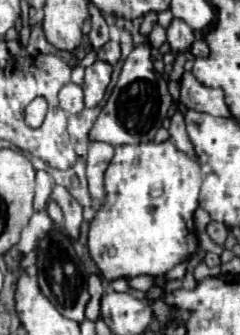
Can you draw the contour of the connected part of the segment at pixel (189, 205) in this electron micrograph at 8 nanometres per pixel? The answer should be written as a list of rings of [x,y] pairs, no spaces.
[[[170,141],[118,145],[104,177],[108,203],[90,223],[88,249],[106,281],[152,275],[158,283],[166,271],[198,247],[194,211],[202,185],[200,167]]]

